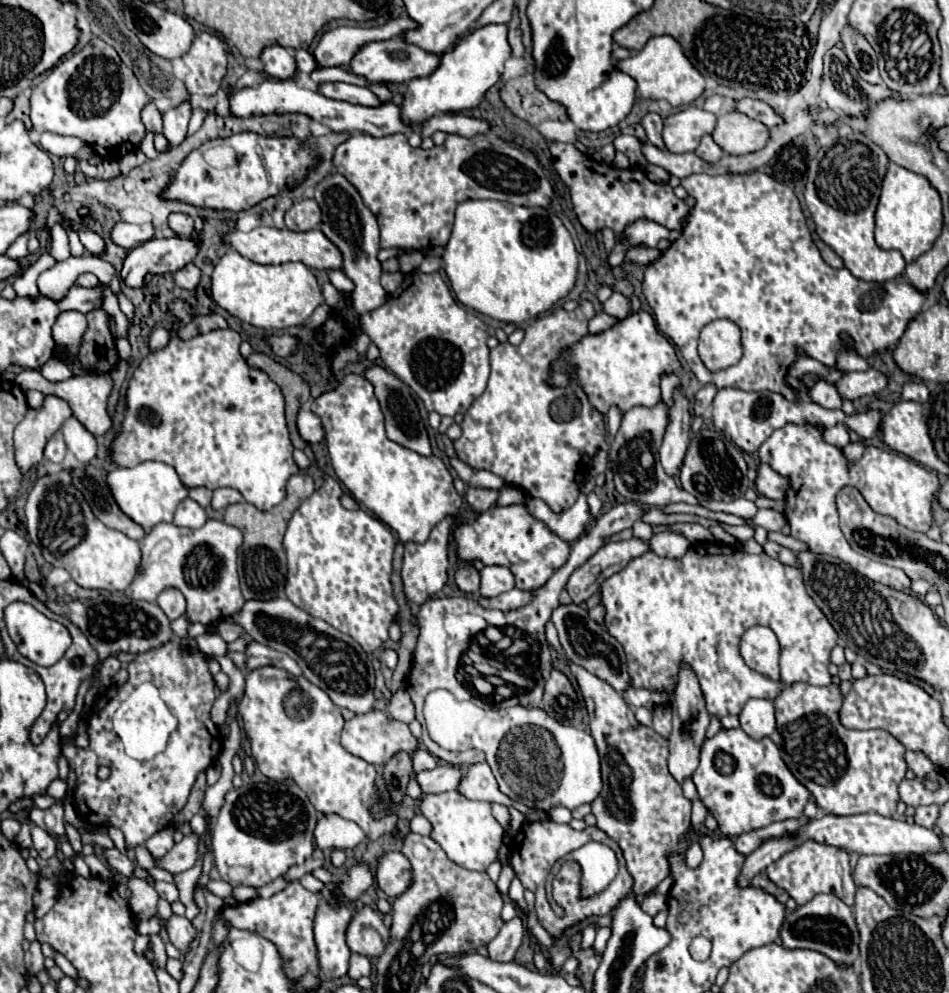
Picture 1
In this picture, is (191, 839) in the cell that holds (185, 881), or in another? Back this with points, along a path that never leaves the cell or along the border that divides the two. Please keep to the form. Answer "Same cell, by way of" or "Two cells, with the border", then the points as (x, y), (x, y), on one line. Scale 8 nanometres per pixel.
Two cells, with the border (173, 875), (179, 874), (180, 872), (188, 871), (190, 868), (192, 868), (192, 866), (194, 866), (194, 864), (196, 864), (196, 862), (201, 857)

